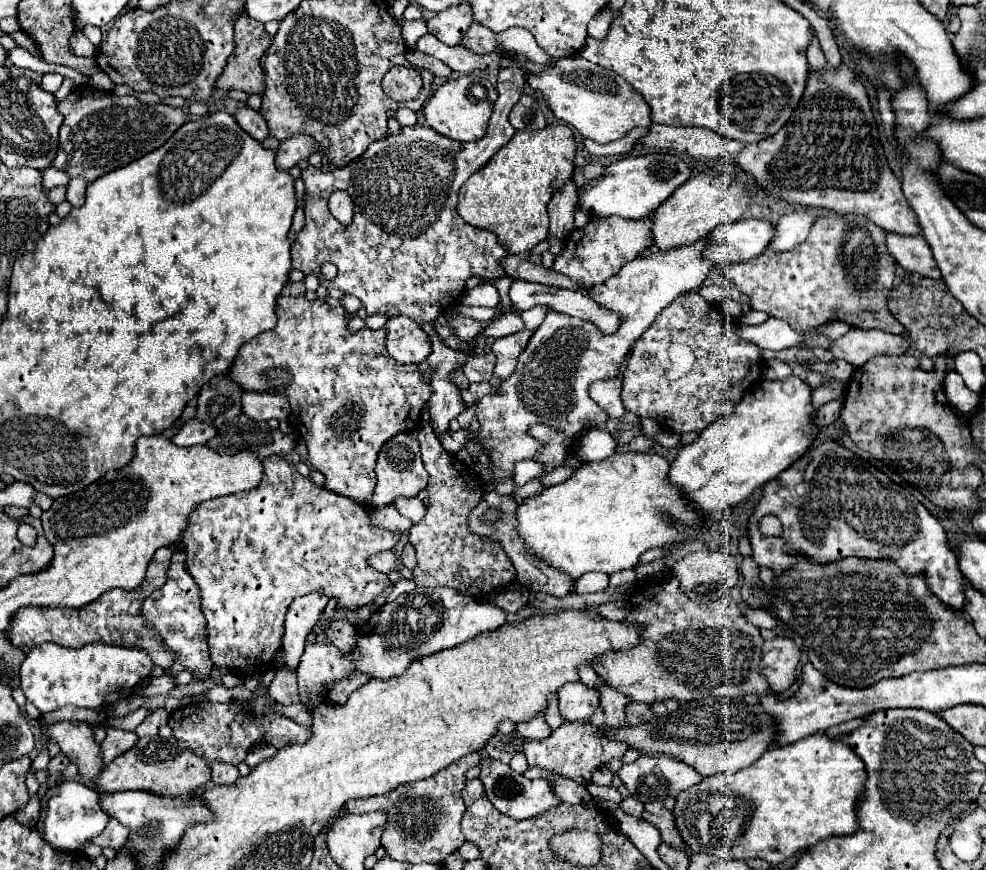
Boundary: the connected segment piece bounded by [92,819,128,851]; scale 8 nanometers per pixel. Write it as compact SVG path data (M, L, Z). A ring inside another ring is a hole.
M110 819L108 825L106 825L106 829L98 837L94 837L92 843L100 845L100 847L112 847L112 849L118 851L126 843L126 837L128 837L126 827L120 825L116 819Z

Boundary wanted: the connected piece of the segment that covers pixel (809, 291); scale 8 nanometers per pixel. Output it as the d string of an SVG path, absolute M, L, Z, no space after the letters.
M828 215L816 219L810 229L808 239L794 247L792 251L774 255L766 253L756 259L738 263L738 265L722 265L724 277L734 281L740 293L750 297L752 309L764 311L770 317L778 317L794 329L810 329L816 325L824 325L828 321L846 321L854 327L862 329L882 329L898 335L898 321L888 309L888 295L894 283L896 261L890 257L884 245L884 229L874 225L862 215Z

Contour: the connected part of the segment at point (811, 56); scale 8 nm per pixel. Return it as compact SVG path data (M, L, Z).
M814 39L814 41L810 43L810 47L808 47L808 61L810 61L810 69L812 69L814 73L820 73L820 71L826 67L826 57L824 57L824 53L822 53L822 49L820 49L818 39Z

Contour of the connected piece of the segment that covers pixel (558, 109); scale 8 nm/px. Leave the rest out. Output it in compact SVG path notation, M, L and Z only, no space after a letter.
M580 55L558 59L554 65L546 67L540 75L528 75L532 89L546 93L548 105L558 119L574 125L582 137L596 143L610 143L626 137L634 127L650 127L652 111L642 95L632 89L620 75L594 65Z

